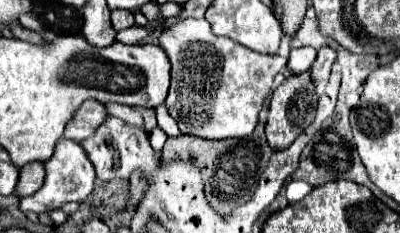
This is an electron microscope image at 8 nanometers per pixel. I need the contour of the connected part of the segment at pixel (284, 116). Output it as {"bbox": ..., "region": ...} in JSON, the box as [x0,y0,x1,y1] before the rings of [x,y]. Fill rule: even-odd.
{"bbox":[266,74,318,150],"region":[[[308,74],[288,76],[284,80],[284,84],[280,84],[272,94],[272,102],[270,102],[270,110],[268,110],[268,122],[266,122],[266,138],[268,138],[270,146],[274,150],[290,146],[296,140],[296,136],[302,134],[302,130],[314,122],[316,106],[318,106],[318,94],[316,94],[314,80]]]}

